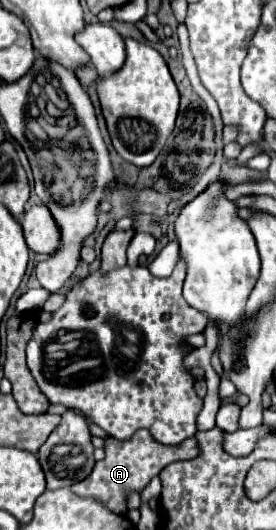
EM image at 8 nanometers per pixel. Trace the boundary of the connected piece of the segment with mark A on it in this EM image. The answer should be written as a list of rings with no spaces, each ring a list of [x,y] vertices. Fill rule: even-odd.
[[[138,430],[130,440],[124,440],[124,442],[108,438],[104,450],[106,450],[106,458],[102,462],[96,462],[92,474],[86,480],[82,480],[76,486],[72,486],[72,492],[80,494],[80,496],[94,496],[94,498],[102,500],[116,514],[126,514],[128,496],[132,492],[140,494],[144,490],[144,486],[148,486],[148,482],[156,474],[160,474],[162,468],[166,468],[172,462],[182,460],[182,456],[184,456],[184,460],[192,460],[200,452],[196,436],[184,440],[178,446],[164,446],[164,444],[158,444],[148,434],[148,430]]]

